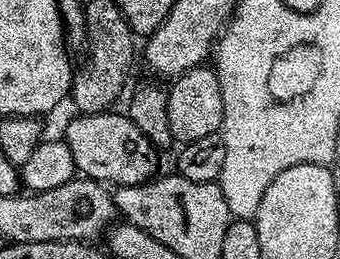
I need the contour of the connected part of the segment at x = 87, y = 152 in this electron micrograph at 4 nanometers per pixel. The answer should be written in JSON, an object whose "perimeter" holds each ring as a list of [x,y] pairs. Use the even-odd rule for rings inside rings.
{"perimeter":[[[111,109],[92,115],[79,113],[68,125],[65,142],[69,145],[69,153],[73,153],[76,172],[80,176],[115,187],[128,187],[156,178],[160,170],[160,152],[126,114],[114,115],[115,113]]]}

